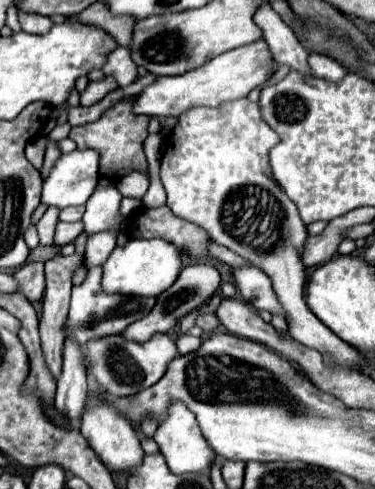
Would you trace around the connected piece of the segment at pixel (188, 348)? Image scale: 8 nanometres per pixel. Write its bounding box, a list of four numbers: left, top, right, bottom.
[177,334,201,354]

